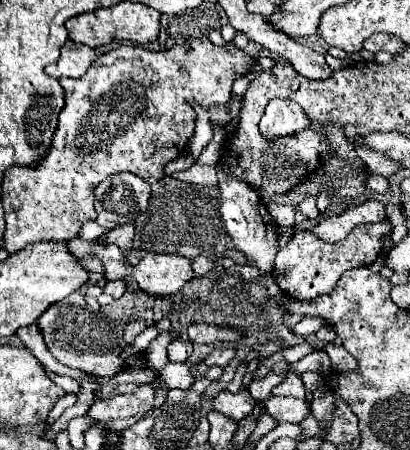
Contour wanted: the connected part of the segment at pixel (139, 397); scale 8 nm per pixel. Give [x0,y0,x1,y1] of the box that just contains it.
[89,383,155,431]

